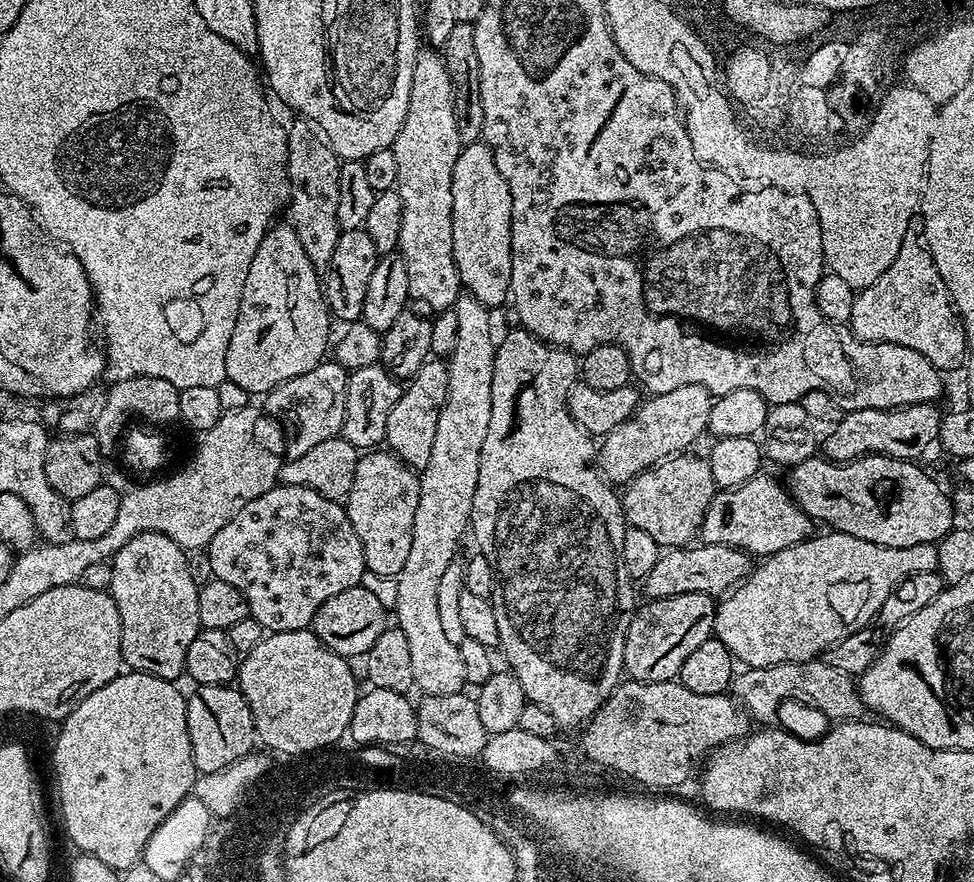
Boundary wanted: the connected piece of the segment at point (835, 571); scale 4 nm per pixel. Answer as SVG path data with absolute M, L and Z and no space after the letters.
M825 531L825 536L813 534L808 539L798 542L794 546L790 546L786 550L778 550L774 555L767 557L763 562L757 563L748 576L737 584L731 592L727 593L717 603L716 621L712 627L715 639L722 642L722 646L726 646L726 650L730 650L733 661L739 662L741 665L750 668L761 668L762 666L774 666L775 664L789 664L790 662L806 662L807 660L815 660L823 657L824 651L831 644L836 644L842 638L846 638L851 632L862 630L862 626L866 626L876 617L878 610L882 610L882 602L886 602L886 598L890 598L892 591L904 581L914 574L926 574L927 572L935 572L938 566L938 550L936 544L919 544L918 546L910 546L909 548L891 548L890 546L882 546L874 542L866 542L866 538L854 538L854 534L842 534L841 532Z

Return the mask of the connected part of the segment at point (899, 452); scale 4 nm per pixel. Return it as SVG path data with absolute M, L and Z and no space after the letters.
M911 404L905 408L867 408L845 412L839 422L831 425L828 437L822 440L822 456L838 464L847 464L850 460L857 460L860 456L889 456L899 460L919 461L920 455L931 444L935 445L940 439L941 409L936 404Z

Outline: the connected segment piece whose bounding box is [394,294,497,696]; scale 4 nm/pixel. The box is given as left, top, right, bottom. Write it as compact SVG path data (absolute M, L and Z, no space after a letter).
M467 294L456 297L454 311L458 318L458 339L454 342L452 355L447 357L448 365L448 393L446 402L442 406L442 414L438 418L438 430L434 433L434 446L430 449L430 462L419 473L420 493L418 494L418 510L414 510L414 542L410 542L410 554L406 557L406 566L402 566L400 575L395 577L398 588L397 604L394 609L394 617L402 634L406 634L406 642L410 645L410 666L414 670L414 685L421 688L424 696L441 696L442 694L454 694L464 692L466 681L464 678L464 667L462 666L462 654L460 645L450 642L446 633L442 630L442 618L438 618L438 586L442 583L442 574L446 574L446 566L450 566L456 559L456 551L460 548L460 539L466 536L470 528L472 518L472 507L474 506L474 486L478 486L478 462L482 454L482 441L486 439L486 430L490 426L490 406L492 405L492 379L494 378L494 358L496 357L497 341L492 340L492 316L493 313L478 298Z

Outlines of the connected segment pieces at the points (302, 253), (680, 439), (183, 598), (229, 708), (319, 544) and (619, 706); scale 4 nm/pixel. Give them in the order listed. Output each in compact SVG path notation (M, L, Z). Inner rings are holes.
M273 223L262 242L258 242L254 262L250 262L250 274L246 274L246 286L242 286L238 322L234 322L234 334L230 334L230 346L226 350L228 379L238 382L249 394L267 394L282 382L314 370L325 359L324 351L330 348L328 320L330 313L324 300L321 273L306 258L306 250L302 250L302 242L298 242L291 224Z
M678 386L678 390L669 392L658 392L649 395L647 399L637 408L636 413L626 422L614 426L607 436L603 437L598 444L598 468L609 481L621 480L627 482L634 479L638 474L645 472L647 468L654 468L661 460L666 460L670 456L683 453L700 435L708 432L708 419L712 409L714 397L711 392L707 392L702 386Z
M139 532L112 557L110 595L118 606L124 664L131 671L171 681L184 672L186 652L202 631L198 618L200 589L190 578L188 557L178 542L157 532Z
M201 684L191 690L193 692L189 691L186 696L186 726L197 773L217 772L238 762L238 758L249 755L253 751L252 743L255 745L258 737L250 706L245 702L239 687Z
M282 483L266 490L262 498L246 502L246 506L242 506L242 510L214 534L206 553L213 577L230 582L230 586L246 598L248 615L262 622L265 633L311 629L318 606L334 598L334 594L342 594L342 590L357 587L365 570L362 542L358 542L358 534L354 534L354 526L350 526L347 507L306 486Z
M631 678L616 685L606 702L588 721L584 732L584 752L596 764L629 776L648 788L676 788L688 780L692 767L721 748L749 735L749 721L731 695L694 694L676 680L666 682L642 682Z

